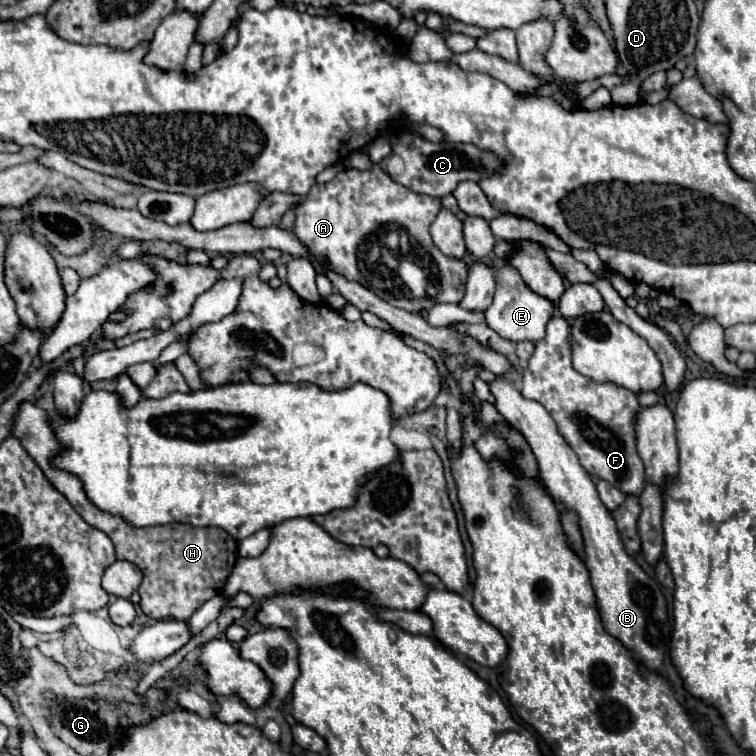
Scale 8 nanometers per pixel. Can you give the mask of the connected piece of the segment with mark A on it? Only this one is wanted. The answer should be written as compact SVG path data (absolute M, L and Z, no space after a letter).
M374 165L370 171L346 169L346 171L340 171L332 181L324 185L316 183L310 189L310 193L306 195L306 201L298 205L292 233L308 249L310 255L322 257L330 271L342 275L348 281L356 281L364 287L370 287L368 279L362 275L358 261L356 261L358 245L384 223L402 225L408 231L408 235L414 237L436 261L438 271L440 271L440 291L434 297L424 297L424 299L394 297L392 293L378 291L378 289L376 289L376 295L388 301L390 305L396 305L410 313L420 313L424 309L428 311L436 303L458 303L458 297L462 297L462 281L466 281L466 265L460 259L446 257L430 239L428 227L438 215L438 211L440 211L440 199L422 197L420 193L414 193L406 189L404 185L398 185L396 181L388 179L388 173L382 171L380 165Z

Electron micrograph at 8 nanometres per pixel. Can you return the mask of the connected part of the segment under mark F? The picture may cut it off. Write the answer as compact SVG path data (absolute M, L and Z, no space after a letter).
M552 317L546 325L546 337L536 341L536 349L522 375L522 395L534 399L546 407L558 425L558 431L566 443L576 451L582 467L596 479L604 479L618 487L626 495L640 495L644 489L644 465L636 451L634 441L634 413L640 409L636 395L616 383L596 383L590 377L574 371L570 361L570 325L564 317Z

